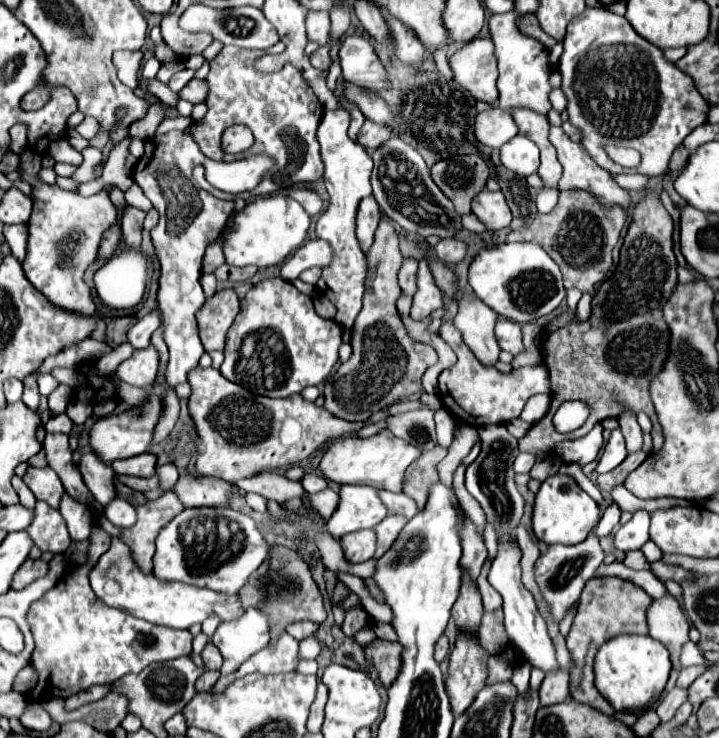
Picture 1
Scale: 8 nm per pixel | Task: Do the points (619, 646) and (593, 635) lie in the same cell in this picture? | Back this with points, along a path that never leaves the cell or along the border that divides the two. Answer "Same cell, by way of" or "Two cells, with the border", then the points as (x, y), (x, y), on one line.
Two cells, with the border (615, 712), (614, 708), (608, 703), (608, 700), (600, 695), (595, 686), (593, 666), (596, 653), (604, 643), (618, 635), (648, 634)

